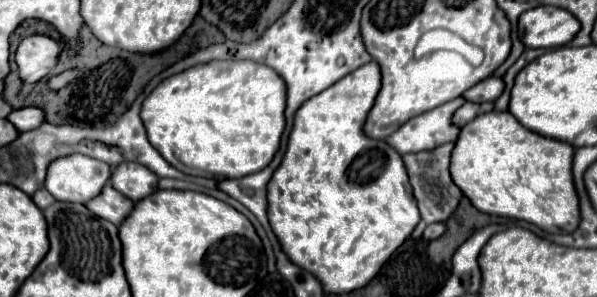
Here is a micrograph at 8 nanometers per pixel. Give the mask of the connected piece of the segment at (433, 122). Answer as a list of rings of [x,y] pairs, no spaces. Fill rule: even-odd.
[[[456,98],[438,108],[432,108],[430,112],[414,116],[412,120],[402,124],[394,134],[386,138],[388,144],[394,146],[400,154],[434,150],[438,148],[438,144],[444,144],[444,142],[454,144],[458,140],[460,126],[452,122],[452,114],[464,102],[466,102],[464,98]]]

